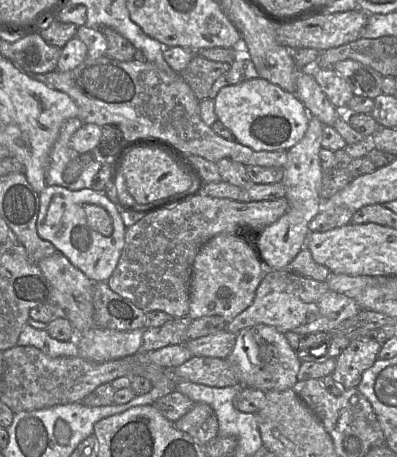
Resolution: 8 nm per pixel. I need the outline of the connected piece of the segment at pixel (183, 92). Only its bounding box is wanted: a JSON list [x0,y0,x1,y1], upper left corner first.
[26,56,288,167]

